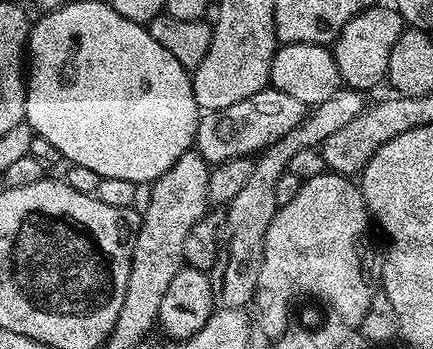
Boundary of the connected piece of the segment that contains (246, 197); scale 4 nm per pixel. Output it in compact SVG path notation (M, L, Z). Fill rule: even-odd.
M340 89L337 93L333 93L333 97L329 97L329 101L314 104L297 129L291 129L289 133L285 133L285 137L281 137L281 141L266 147L255 159L253 173L249 173L249 181L245 181L245 189L241 189L241 193L237 193L237 197L233 197L233 201L226 204L227 220L219 240L217 265L213 265L213 269L209 272L213 285L213 301L218 310L246 308L255 298L257 277L261 277L261 265L265 257L265 233L268 225L273 221L275 212L279 210L277 205L277 181L281 181L283 174L288 171L287 163L289 160L297 153L302 153L304 149L322 148L325 137L329 137L329 133L337 133L337 129L349 125L349 121L353 121L355 117L362 113L365 108L363 99L365 99L364 92Z

